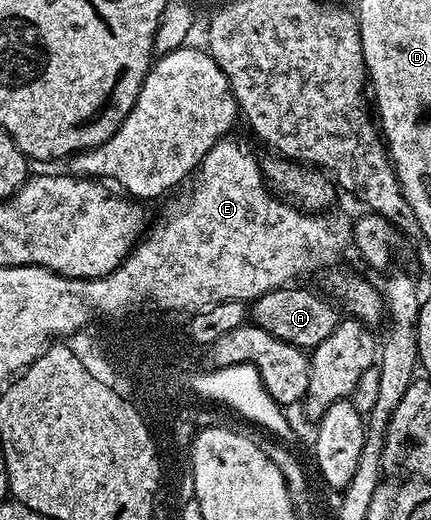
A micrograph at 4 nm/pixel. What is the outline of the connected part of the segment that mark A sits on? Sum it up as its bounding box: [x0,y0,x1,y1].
[250,287,342,350]

